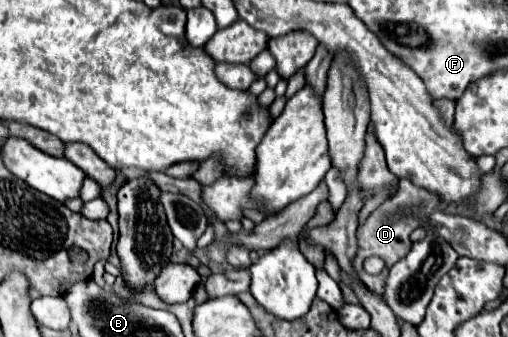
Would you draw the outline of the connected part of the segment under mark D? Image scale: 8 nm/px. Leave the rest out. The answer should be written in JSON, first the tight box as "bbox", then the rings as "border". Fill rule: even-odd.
{"bbox":[354,180,440,294],"border":[[[400,180],[398,194],[396,194],[390,202],[386,202],[386,206],[378,206],[378,208],[368,216],[366,224],[358,228],[358,258],[356,258],[354,268],[358,270],[360,280],[362,280],[366,286],[370,286],[370,290],[374,290],[376,294],[382,294],[382,282],[386,280],[388,270],[390,270],[398,260],[402,260],[402,258],[410,252],[410,248],[412,248],[410,234],[412,234],[412,230],[416,230],[416,228],[422,224],[420,216],[426,218],[426,214],[430,214],[430,210],[434,210],[436,206],[440,206],[440,204],[438,204],[438,198],[434,198],[434,194],[430,194],[428,190],[422,190],[422,188],[414,186],[410,180]],[[370,256],[380,256],[380,258],[386,262],[386,268],[384,268],[380,274],[376,274],[376,276],[366,274],[366,270],[362,268],[364,260],[370,258]]]}

